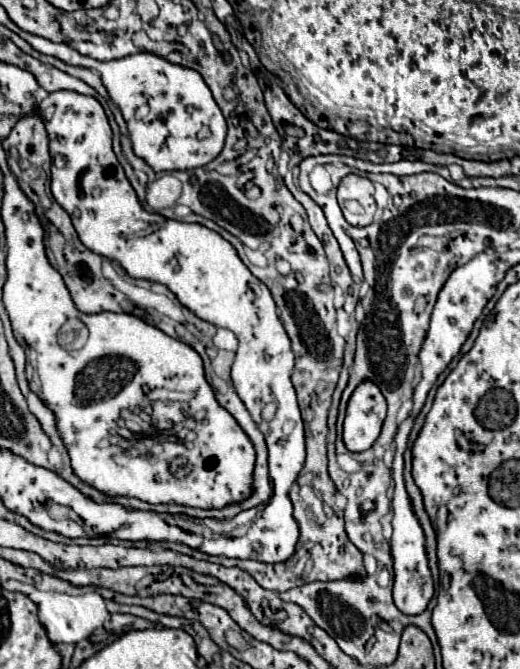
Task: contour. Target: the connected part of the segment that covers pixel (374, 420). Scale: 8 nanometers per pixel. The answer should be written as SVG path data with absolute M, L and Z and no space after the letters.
M363 382L347 404L343 422L343 440L351 452L371 448L386 418L387 402L373 382Z

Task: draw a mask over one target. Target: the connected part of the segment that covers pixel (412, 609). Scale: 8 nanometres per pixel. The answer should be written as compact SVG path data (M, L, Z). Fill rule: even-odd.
M393 478L395 494L393 494L393 538L391 538L391 554L395 560L395 588L393 588L393 600L397 608L403 614L421 614L429 600L435 594L427 550L425 550L425 532L413 512L413 504L409 494L405 492L405 482L401 478Z

